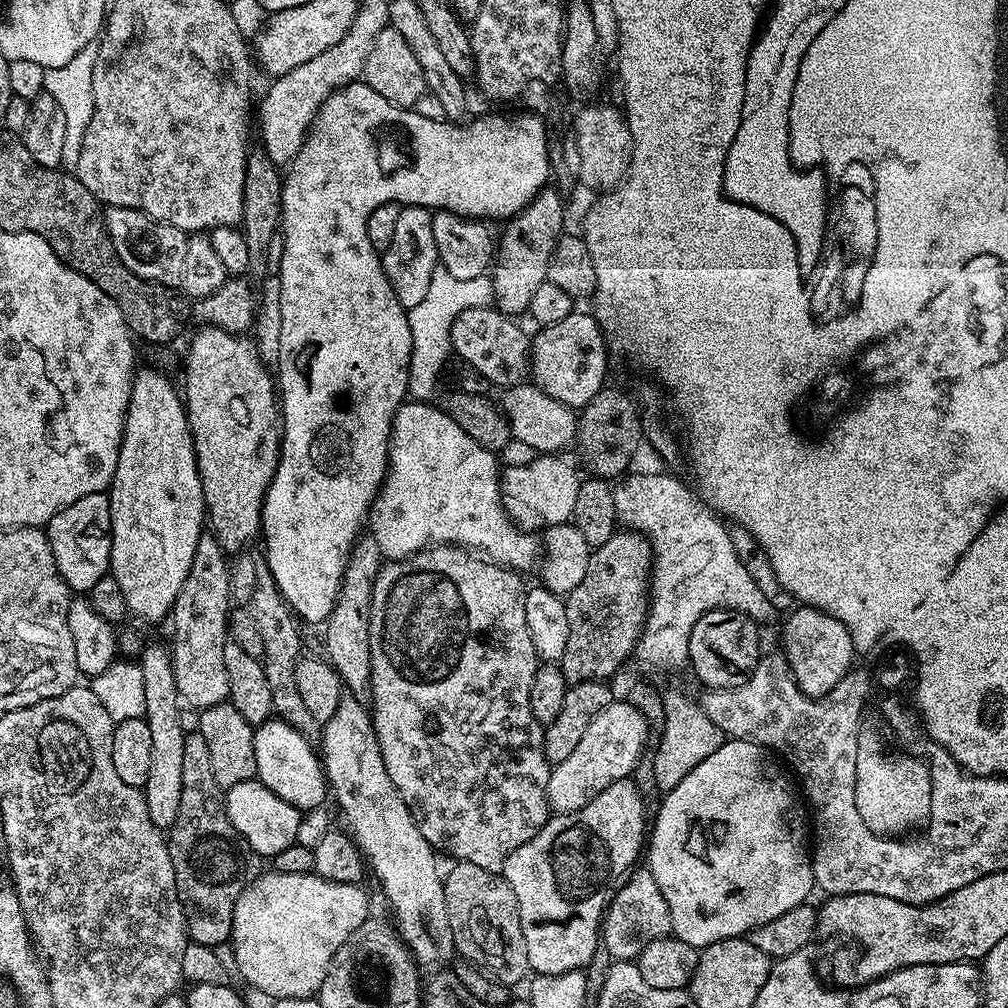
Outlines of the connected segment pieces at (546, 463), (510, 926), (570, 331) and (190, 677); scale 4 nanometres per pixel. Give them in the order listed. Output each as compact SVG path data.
M540 454L529 464L512 464L500 474L500 500L508 517L525 530L543 530L553 524L566 524L572 519L578 486L582 479L560 454Z
M465 860L453 863L453 868L443 877L444 897L448 911L448 924L452 927L452 938L457 953L465 956L465 961L483 970L489 977L495 978L501 985L516 984L524 975L529 975L528 955L526 954L526 938L522 938L522 922L518 914L518 898L514 898L514 890L505 882L503 875L486 870L482 866L474 866L474 862Z
M574 310L562 322L545 324L539 329L540 333L530 340L530 380L537 388L540 388L558 402L573 410L582 410L605 387L604 375L608 372L608 360L610 353L604 343L604 334L600 331L600 322L595 315L588 316L580 310Z
M211 534L200 535L194 562L190 562L186 582L182 582L182 590L178 592L178 598L170 613L170 625L172 624L170 651L176 690L183 699L185 696L196 710L223 704L228 700L224 648L230 643L228 617L232 588L229 576L230 564L224 559L226 553L216 537Z

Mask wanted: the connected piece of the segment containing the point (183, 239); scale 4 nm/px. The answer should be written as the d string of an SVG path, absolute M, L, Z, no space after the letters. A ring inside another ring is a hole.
M108 206L103 209L103 214L110 242L114 242L118 258L122 258L122 262L130 271L144 280L152 280L155 284L165 284L168 288L179 289L189 233L169 224L161 224L159 220L151 220L145 212L133 208Z

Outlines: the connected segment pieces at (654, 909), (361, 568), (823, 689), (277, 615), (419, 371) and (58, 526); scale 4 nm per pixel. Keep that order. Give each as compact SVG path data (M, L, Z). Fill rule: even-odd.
M646 866L637 867L620 885L605 911L602 942L606 950L610 950L613 961L632 962L640 957L646 946L650 946L650 942L671 932L670 906L666 906L666 898L662 898L662 890L658 890L654 874Z
M371 534L359 537L358 543L348 553L344 567L344 577L340 579L340 589L334 610L323 625L324 642L328 646L327 659L351 695L360 698L369 691L372 679L370 666L370 642L368 641L368 619L372 609L374 582L382 567L380 548Z
M800 606L797 609L797 612L789 614L788 621L784 624L782 655L788 659L792 676L802 694L813 698L825 696L834 690L834 686L838 686L838 682L842 682L844 676L853 671L852 656L857 655L857 650L846 626L842 626L838 618L817 608Z
M256 568L256 592L252 592L252 604L256 604L256 616L264 620L262 642L268 640L268 657L262 660L262 663L266 670L266 683L270 685L273 713L301 735L307 738L319 737L322 726L316 721L314 714L306 710L306 705L298 694L298 686L294 682L294 666L302 655L300 632L296 629L298 622L292 609L285 604L279 590L276 589L276 583L268 568ZM260 604L264 604L264 612L260 612Z
M437 267L430 277L430 286L418 306L407 309L410 322L410 338L412 353L410 354L410 370L408 371L408 396L416 402L428 402L436 392L436 383L441 382L444 364L450 359L453 351L451 327L454 320L466 307L489 307L493 303L492 282L487 275L470 278L466 283L454 278L450 270Z
M108 492L86 494L86 498L78 498L74 506L66 506L66 510L50 518L46 531L60 577L73 593L86 594L97 582L102 582L104 576L109 575L112 527Z

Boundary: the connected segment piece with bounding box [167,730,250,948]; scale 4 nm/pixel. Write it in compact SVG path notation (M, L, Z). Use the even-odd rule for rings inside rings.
M199 730L189 731L184 737L182 798L176 823L170 829L167 842L189 941L211 948L229 943L232 935L232 911L240 891L249 879L250 849L242 834L234 830L226 814L222 789L218 782L214 782L210 749L206 747L206 738L202 738Z

